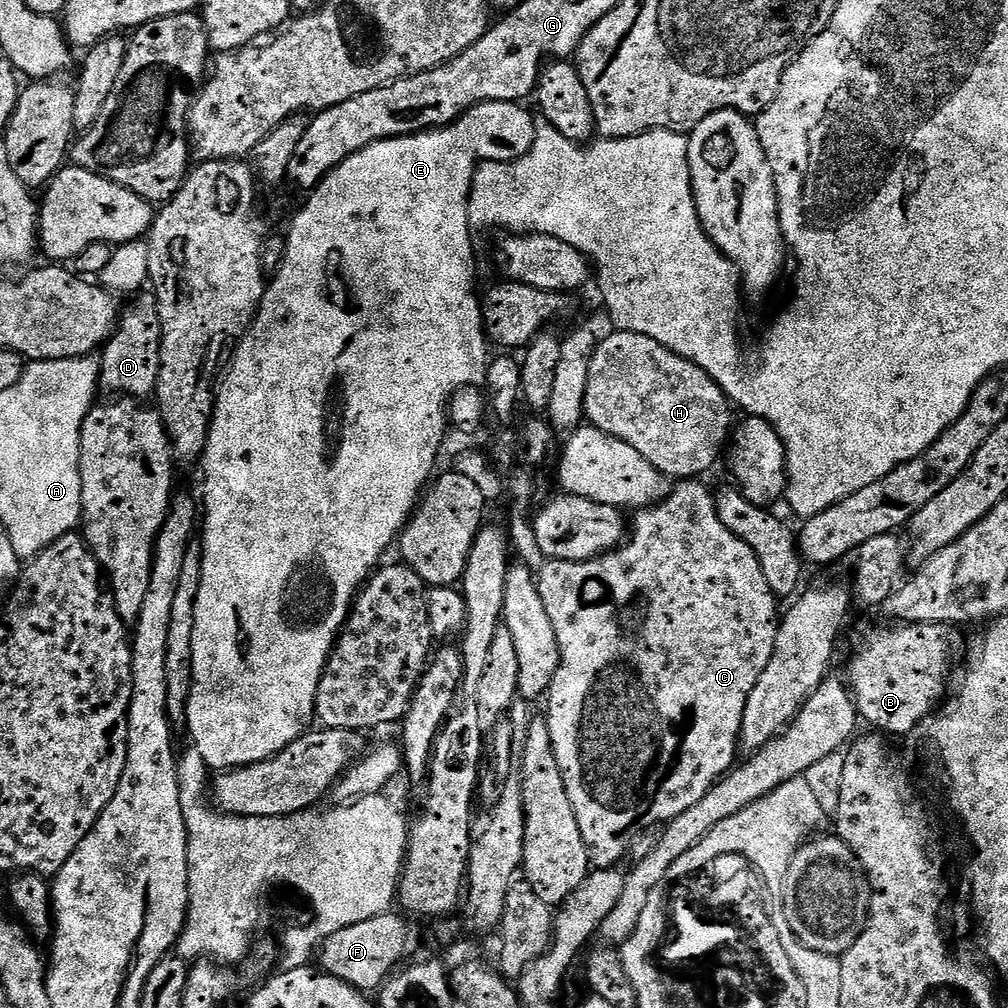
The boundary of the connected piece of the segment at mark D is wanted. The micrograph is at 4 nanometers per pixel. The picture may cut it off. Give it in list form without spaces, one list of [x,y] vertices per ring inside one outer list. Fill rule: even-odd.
[[[155,295],[143,296],[136,298],[141,300],[134,301],[129,309],[125,309],[116,333],[104,345],[99,357],[100,388],[109,388],[112,394],[123,394],[128,398],[151,397],[156,391],[160,369],[160,347],[164,341],[162,322],[156,309]]]

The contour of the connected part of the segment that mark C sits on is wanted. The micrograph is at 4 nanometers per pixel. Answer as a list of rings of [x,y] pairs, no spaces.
[[[684,478],[679,481],[680,484],[669,491],[665,500],[658,504],[652,505],[651,508],[641,508],[635,513],[636,529],[631,529],[630,539],[621,544],[614,552],[608,552],[605,556],[598,556],[594,560],[579,560],[578,562],[570,562],[569,560],[554,560],[548,562],[538,572],[538,583],[542,596],[542,602],[545,603],[548,614],[552,616],[553,626],[557,630],[557,638],[560,642],[560,649],[562,650],[562,661],[560,668],[556,672],[556,676],[552,680],[552,685],[546,694],[546,701],[548,700],[548,713],[546,719],[548,722],[548,729],[552,738],[552,749],[558,758],[558,766],[562,770],[565,778],[571,777],[572,772],[581,772],[584,775],[584,788],[573,787],[570,791],[570,802],[574,806],[574,814],[578,818],[578,824],[582,830],[582,836],[588,843],[588,850],[591,859],[594,861],[597,869],[610,868],[619,865],[619,860],[627,854],[632,848],[632,843],[639,838],[643,832],[648,832],[651,828],[659,826],[667,826],[674,818],[678,818],[686,810],[690,810],[690,806],[694,806],[698,802],[702,802],[706,798],[706,794],[714,785],[719,784],[729,772],[732,771],[736,760],[736,748],[741,747],[742,739],[741,732],[744,729],[744,711],[746,710],[750,694],[754,690],[754,686],[758,682],[758,678],[762,678],[762,670],[766,670],[766,666],[770,662],[770,658],[774,654],[774,646],[776,645],[776,629],[778,627],[778,612],[776,616],[776,603],[778,597],[772,591],[770,582],[766,578],[766,574],[762,570],[762,566],[754,550],[743,540],[743,538],[735,536],[730,530],[723,525],[716,509],[716,499],[714,492],[707,488],[706,485],[700,484],[699,479]]]

